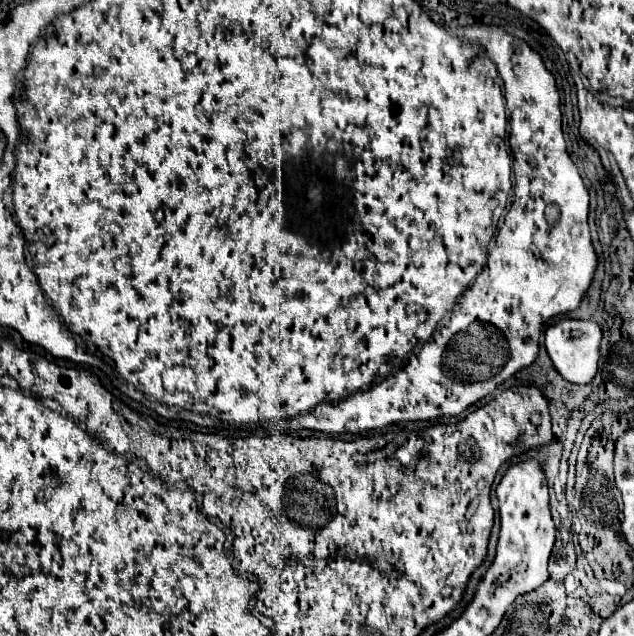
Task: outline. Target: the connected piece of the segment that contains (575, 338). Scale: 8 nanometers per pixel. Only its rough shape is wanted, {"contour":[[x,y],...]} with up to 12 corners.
{"contour":[[562,319],[544,331],[544,347],[566,381],[594,379],[600,325]]}

